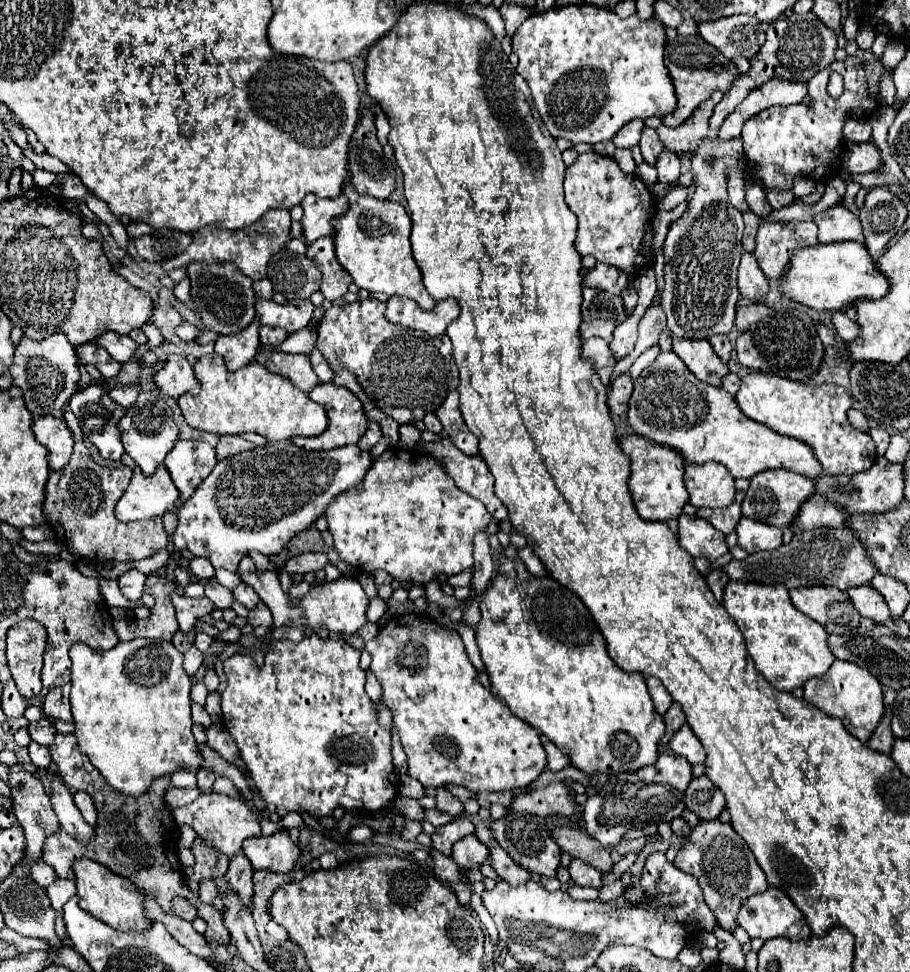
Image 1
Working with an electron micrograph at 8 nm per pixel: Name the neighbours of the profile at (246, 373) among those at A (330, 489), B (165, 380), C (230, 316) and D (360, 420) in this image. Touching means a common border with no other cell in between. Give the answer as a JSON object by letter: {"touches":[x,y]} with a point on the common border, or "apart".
{"A":{"touches":[280,440]},"B":{"touches":[199,385]},"C":"apart","D":{"touches":[326,415]}}

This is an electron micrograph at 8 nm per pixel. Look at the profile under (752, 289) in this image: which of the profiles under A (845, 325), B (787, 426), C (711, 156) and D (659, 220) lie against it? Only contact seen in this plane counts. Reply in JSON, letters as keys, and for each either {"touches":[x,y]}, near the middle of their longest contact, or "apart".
{"A":"apart","B":"apart","C":{"touches":[737,275]},"D":"apart"}

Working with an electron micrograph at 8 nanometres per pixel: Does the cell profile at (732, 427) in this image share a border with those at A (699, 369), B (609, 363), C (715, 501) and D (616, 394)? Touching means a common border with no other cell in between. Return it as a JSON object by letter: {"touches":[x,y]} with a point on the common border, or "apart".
{"A":{"touches":[692,371]},"B":"apart","C":{"touches":[714,461]},"D":{"touches":[630,398]}}

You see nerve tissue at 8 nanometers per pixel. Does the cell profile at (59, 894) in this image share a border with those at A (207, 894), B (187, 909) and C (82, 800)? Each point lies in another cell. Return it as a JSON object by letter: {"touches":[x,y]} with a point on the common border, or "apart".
{"A":"apart","B":"apart","C":"apart"}

